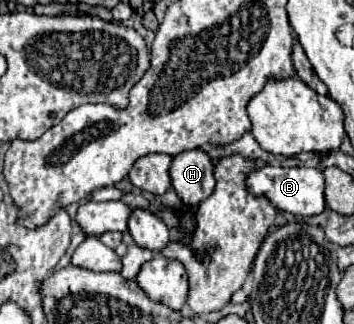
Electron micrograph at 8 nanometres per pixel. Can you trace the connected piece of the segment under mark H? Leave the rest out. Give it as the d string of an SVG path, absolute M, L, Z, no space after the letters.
M201 149L177 153L173 155L169 169L171 185L185 203L197 205L213 193L213 167L211 157Z

